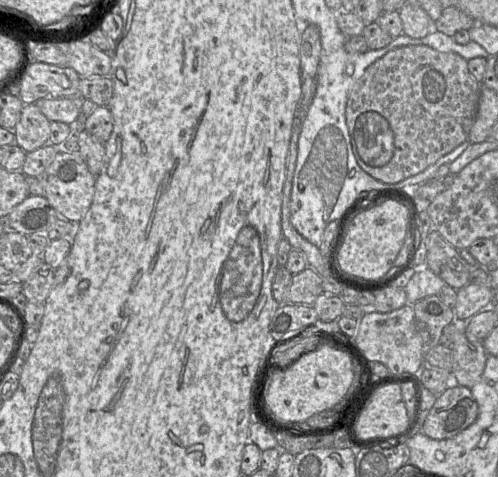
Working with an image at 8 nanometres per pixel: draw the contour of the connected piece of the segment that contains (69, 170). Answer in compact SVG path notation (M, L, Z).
M58 151L52 162L39 176L44 196L59 217L79 223L90 208L95 193L96 176L77 152Z

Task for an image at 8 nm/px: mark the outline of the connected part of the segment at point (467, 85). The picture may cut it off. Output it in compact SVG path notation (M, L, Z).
M408 45L386 53L365 70L349 94L346 123L354 156L366 173L383 183L395 184L424 171L468 140L482 84L474 79L467 62L455 53L440 52L426 45Z

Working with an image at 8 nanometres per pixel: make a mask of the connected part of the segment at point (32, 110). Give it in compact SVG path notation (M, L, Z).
M25 104L16 127L15 144L30 153L49 143L51 121L36 104Z

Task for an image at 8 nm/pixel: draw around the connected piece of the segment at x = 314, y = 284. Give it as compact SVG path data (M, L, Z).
M312 268L293 274L287 291L287 303L313 305L323 293L323 278Z

